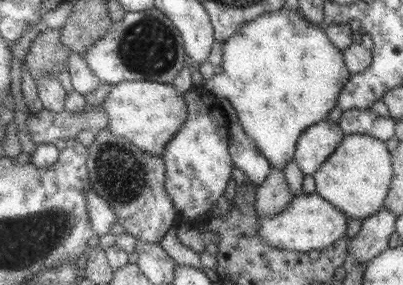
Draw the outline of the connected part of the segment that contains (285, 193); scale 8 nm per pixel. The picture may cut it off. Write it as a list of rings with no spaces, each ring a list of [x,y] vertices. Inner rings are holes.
[[[273,169],[261,185],[256,186],[254,208],[258,216],[273,216],[279,214],[293,194],[288,188],[281,171]]]

